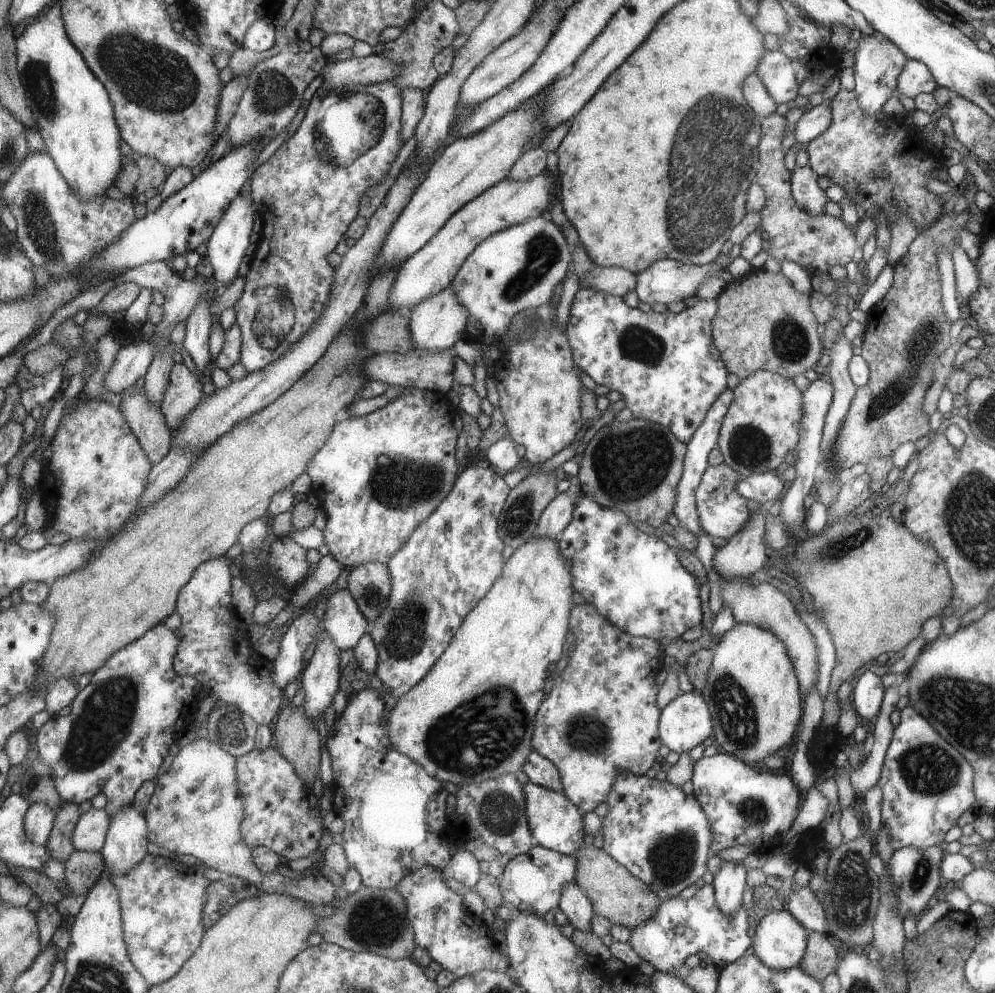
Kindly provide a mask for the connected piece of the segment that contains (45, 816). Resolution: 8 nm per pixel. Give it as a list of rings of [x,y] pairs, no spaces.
[[[35,803],[30,806],[26,814],[25,828],[29,840],[37,846],[48,846],[48,840],[51,836],[56,821],[56,810],[48,804]]]

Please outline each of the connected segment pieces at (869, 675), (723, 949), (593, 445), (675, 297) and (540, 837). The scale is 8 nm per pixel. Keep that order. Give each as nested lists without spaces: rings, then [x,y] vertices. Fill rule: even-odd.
[[[865,671],[852,684],[850,702],[859,718],[872,720],[877,716],[883,698],[881,678],[872,671]]]
[[[704,884],[696,890],[689,900],[678,897],[667,898],[657,906],[653,918],[635,926],[629,931],[627,943],[637,956],[649,962],[655,971],[677,974],[679,966],[689,954],[703,952],[711,956],[712,964],[721,968],[737,960],[745,949],[752,944],[748,935],[748,918],[746,910],[739,909],[735,914],[725,916],[716,905],[715,891],[712,884]]]
[[[614,418],[586,443],[576,474],[577,488],[599,506],[623,512],[640,528],[659,529],[673,512],[686,452],[686,444],[660,424],[633,418],[619,422]]]
[[[719,254],[713,261],[705,265],[685,265],[672,259],[661,259],[652,262],[643,272],[636,274],[636,289],[638,299],[649,305],[669,304],[671,302],[682,301],[683,298],[689,298],[695,294],[697,286],[705,280],[705,278],[717,278],[721,270],[727,269],[727,265],[731,262],[729,254]]]
[[[528,782],[522,785],[521,790],[525,802],[525,816],[534,843],[547,849],[560,851],[561,854],[575,854],[583,844],[581,842],[583,822],[581,822],[579,808],[564,793],[547,790],[543,786]]]

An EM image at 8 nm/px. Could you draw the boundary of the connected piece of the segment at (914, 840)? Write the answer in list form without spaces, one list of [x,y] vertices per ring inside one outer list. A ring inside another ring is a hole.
[[[909,704],[899,709],[899,724],[892,730],[889,746],[885,751],[881,765],[879,786],[881,795],[880,824],[887,830],[889,846],[893,851],[905,846],[913,848],[927,848],[941,844],[943,834],[954,826],[957,818],[975,802],[973,778],[975,771],[971,770],[969,762],[951,748],[936,729]]]

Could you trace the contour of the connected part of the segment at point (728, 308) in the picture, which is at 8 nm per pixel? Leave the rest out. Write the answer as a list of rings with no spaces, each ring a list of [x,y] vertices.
[[[750,268],[739,279],[727,284],[721,296],[716,298],[716,316],[712,320],[712,340],[720,351],[731,374],[739,380],[751,376],[756,370],[764,370],[780,374],[783,378],[793,376],[807,370],[815,364],[821,354],[821,341],[817,320],[809,310],[809,295],[795,292],[791,282],[780,272],[770,274],[767,270]]]

